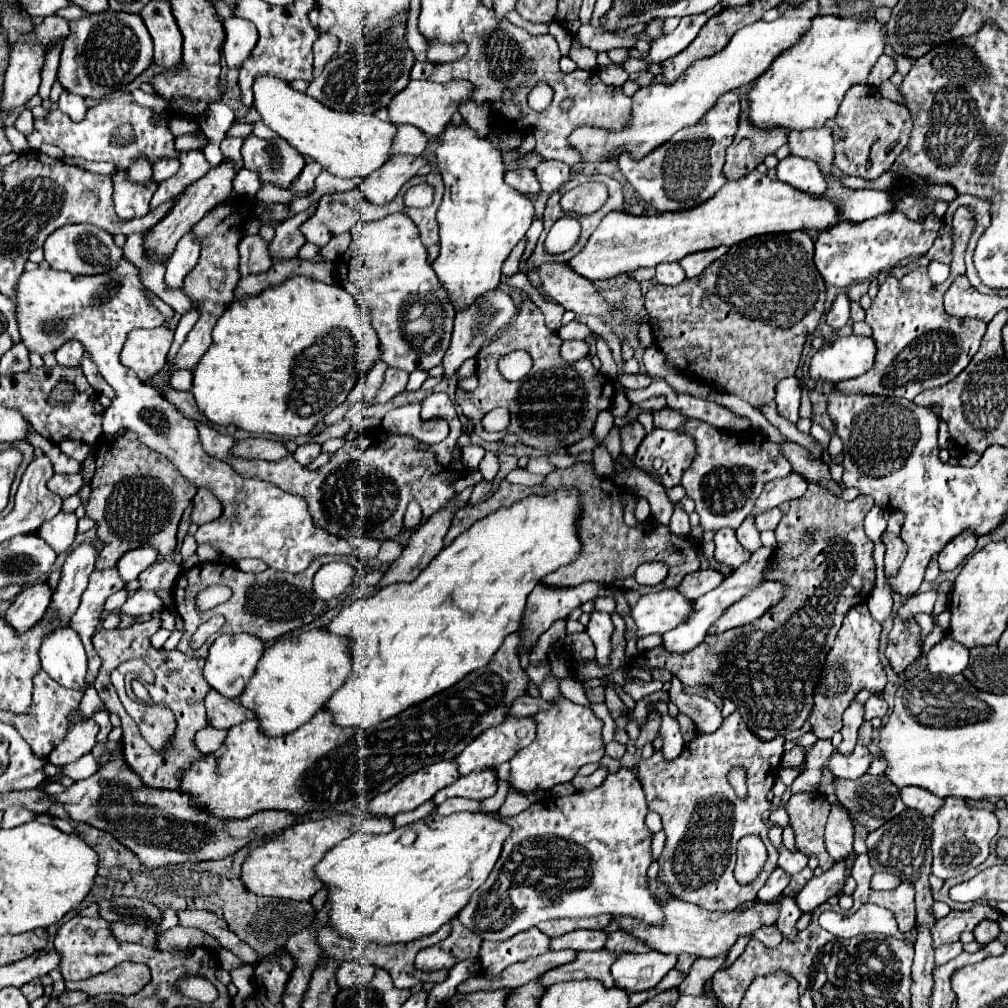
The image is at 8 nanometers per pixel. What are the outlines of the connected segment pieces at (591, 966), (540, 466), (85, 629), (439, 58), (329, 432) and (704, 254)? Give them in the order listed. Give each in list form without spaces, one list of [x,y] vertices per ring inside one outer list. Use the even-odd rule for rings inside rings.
[[[581,951],[579,959],[573,959],[571,963],[565,963],[563,967],[555,967],[547,971],[539,983],[543,987],[549,987],[553,983],[569,981],[569,979],[597,979],[603,983],[603,987],[611,987],[613,979],[609,977],[609,967],[617,959],[611,951]]]
[[[537,457],[537,459],[531,459],[529,463],[527,463],[527,471],[531,471],[531,473],[541,473],[541,475],[547,475],[549,471],[553,471],[555,467],[551,465],[551,463],[547,463],[547,459],[545,457]]]
[[[103,569],[103,571],[93,571],[87,589],[81,595],[81,605],[75,611],[75,615],[71,617],[71,627],[77,631],[77,635],[81,637],[87,657],[89,657],[89,669],[87,669],[87,687],[93,685],[95,677],[99,675],[99,655],[95,653],[93,645],[91,645],[91,637],[95,633],[97,623],[101,621],[101,613],[103,613],[103,605],[107,601],[109,595],[113,595],[115,591],[119,591],[121,587],[125,587],[123,579],[117,575],[115,569]]]
[[[427,41],[429,45],[429,61],[431,63],[443,63],[443,61],[453,61],[465,55],[467,47],[463,43],[455,43],[455,45],[441,45],[437,41]]]
[[[341,419],[339,423],[325,427],[325,429],[323,429],[319,435],[315,435],[311,441],[315,441],[315,443],[323,445],[323,443],[325,443],[327,439],[331,439],[331,437],[343,437],[343,435],[349,431],[349,425],[351,425],[351,421],[347,421],[347,419]]]
[[[717,247],[717,249],[711,249],[711,251],[699,251],[699,253],[687,255],[687,257],[681,259],[679,263],[681,263],[681,267],[685,269],[687,279],[693,279],[693,277],[699,277],[709,263],[713,263],[715,259],[719,259],[719,257],[725,255],[727,251],[729,251],[729,247]]]

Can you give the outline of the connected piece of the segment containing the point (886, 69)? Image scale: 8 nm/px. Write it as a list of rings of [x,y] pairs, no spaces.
[[[881,55],[879,57],[879,63],[875,63],[875,67],[871,69],[871,75],[869,75],[869,85],[871,87],[879,87],[883,81],[887,81],[893,73],[895,73],[895,59],[889,57],[889,55]]]

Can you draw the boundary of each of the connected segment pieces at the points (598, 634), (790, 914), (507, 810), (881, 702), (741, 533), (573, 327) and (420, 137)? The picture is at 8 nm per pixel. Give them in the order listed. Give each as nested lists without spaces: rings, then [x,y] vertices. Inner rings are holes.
[[[593,611],[591,613],[591,621],[587,625],[587,635],[591,637],[591,641],[597,647],[597,661],[607,667],[609,665],[609,653],[611,653],[611,631],[613,631],[613,623],[611,617],[607,613],[601,611]]]
[[[779,895],[777,899],[773,899],[773,901],[769,901],[769,903],[779,903],[779,919],[777,919],[777,923],[775,923],[775,925],[779,927],[779,931],[781,931],[785,937],[795,939],[795,935],[797,935],[795,923],[797,923],[797,919],[801,917],[801,911],[799,911],[795,899],[793,899],[793,897]]]
[[[509,791],[509,795],[507,795],[503,807],[499,809],[499,813],[501,813],[503,817],[511,817],[511,815],[517,815],[517,813],[525,811],[529,805],[531,805],[531,801],[529,801],[525,795],[519,795],[519,793]]]
[[[871,695],[865,703],[865,719],[871,721],[873,717],[885,717],[887,709],[887,701],[881,695]]]
[[[747,517],[741,523],[741,527],[737,529],[737,539],[749,553],[755,553],[759,547],[763,547],[763,543],[759,539],[759,531],[755,529],[755,519],[753,517]]]
[[[571,321],[563,325],[559,331],[557,331],[557,335],[562,336],[562,339],[585,340],[587,337],[593,336],[593,332],[585,324]]]
[[[403,125],[397,129],[399,129],[399,133],[393,143],[393,155],[419,157],[427,151],[427,137],[423,135],[423,131],[419,131],[411,125]]]

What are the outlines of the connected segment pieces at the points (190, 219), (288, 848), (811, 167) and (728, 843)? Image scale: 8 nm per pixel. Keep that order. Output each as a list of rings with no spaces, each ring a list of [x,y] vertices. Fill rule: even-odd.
[[[223,161],[221,165],[211,167],[211,171],[209,171],[203,179],[195,181],[193,185],[189,185],[189,187],[179,195],[179,199],[175,201],[175,205],[173,205],[173,209],[169,211],[169,215],[167,215],[163,221],[159,221],[149,233],[145,233],[145,243],[143,243],[145,251],[149,251],[149,253],[153,253],[153,255],[157,255],[157,257],[165,257],[165,259],[167,259],[167,257],[171,255],[171,251],[175,249],[177,241],[189,231],[189,227],[193,227],[195,223],[199,223],[199,219],[203,219],[203,215],[205,215],[207,211],[211,211],[211,207],[213,207],[215,203],[223,203],[223,201],[229,197],[231,187],[233,187],[233,185],[231,185],[231,183],[233,183],[233,177],[235,177],[233,165],[227,163],[227,161]]]
[[[337,815],[327,817],[321,821],[303,821],[287,827],[267,843],[255,847],[241,867],[241,881],[247,891],[265,897],[279,897],[279,899],[293,899],[293,901],[309,901],[319,889],[319,881],[315,879],[313,867],[323,859],[323,855],[353,835],[355,831],[363,833],[389,833],[393,829],[393,821],[387,817],[353,817],[353,815]]]
[[[789,155],[787,159],[779,161],[777,177],[779,181],[813,197],[823,197],[827,189],[827,183],[821,177],[821,171],[817,169],[817,165],[811,163],[809,159],[801,159],[795,155]]]
[[[735,711],[733,715],[729,715],[723,721],[723,725],[715,733],[705,735],[705,733],[697,731],[695,737],[683,747],[683,753],[675,761],[667,763],[663,759],[661,751],[655,751],[653,757],[647,761],[641,759],[637,775],[641,777],[641,785],[647,795],[649,811],[657,811],[661,815],[663,829],[667,833],[665,849],[663,849],[661,857],[657,859],[657,863],[659,863],[659,879],[667,885],[669,893],[673,893],[675,897],[679,897],[687,903],[695,903],[707,911],[731,911],[737,905],[757,897],[757,891],[765,885],[767,877],[777,867],[777,849],[769,841],[767,815],[771,813],[771,801],[767,801],[767,793],[771,791],[775,777],[777,777],[777,769],[779,769],[781,753],[783,753],[783,743],[785,743],[783,737],[777,737],[773,741],[757,739],[747,729],[739,711]],[[733,767],[745,769],[747,787],[749,787],[749,797],[745,801],[737,799],[737,795],[733,793],[733,787],[727,781],[727,775]],[[747,833],[757,833],[763,839],[763,843],[767,847],[767,861],[753,883],[741,885],[733,877],[735,851],[737,851],[737,841],[741,837],[745,837]]]

